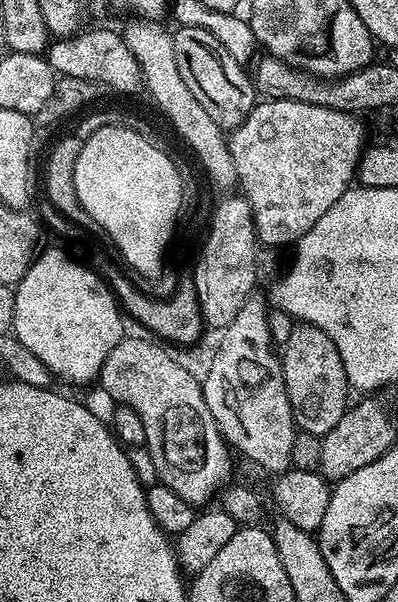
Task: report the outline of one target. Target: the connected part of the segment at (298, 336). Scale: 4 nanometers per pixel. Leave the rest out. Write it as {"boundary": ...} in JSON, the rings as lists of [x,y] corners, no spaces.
{"boundary":[[[300,322],[294,323],[292,326],[294,328],[290,330],[289,337],[285,340],[285,349],[280,349],[279,359],[281,373],[285,379],[287,398],[291,402],[293,411],[293,423],[300,431],[320,438],[331,430],[335,430],[339,418],[343,418],[346,408],[350,407],[349,379],[343,370],[343,358],[339,358],[339,350],[335,350],[335,342],[331,342],[331,338],[327,338],[327,334],[323,334],[323,330]]]}

